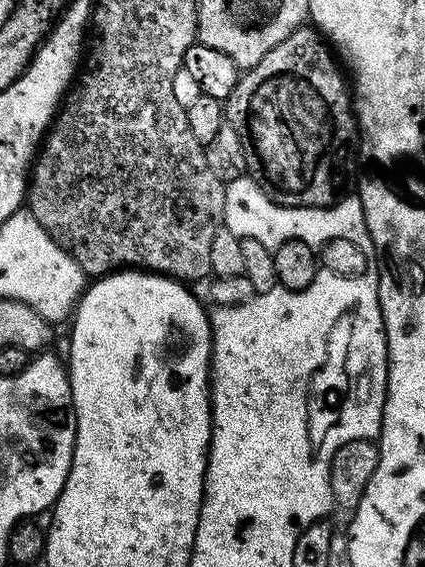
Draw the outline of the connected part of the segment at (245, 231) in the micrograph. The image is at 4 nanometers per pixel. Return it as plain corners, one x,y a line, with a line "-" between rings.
249,175
226,182
224,189
224,228
237,235
239,240
256,239
257,243
262,243
273,251
289,239
301,239
316,247
329,243
329,239
349,239
369,255
375,253
375,244
367,230
365,211
358,195
344,195
330,208
318,209
300,205
279,205

